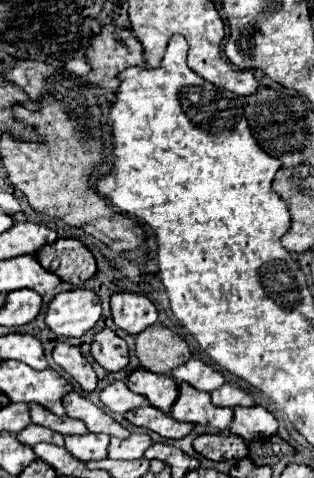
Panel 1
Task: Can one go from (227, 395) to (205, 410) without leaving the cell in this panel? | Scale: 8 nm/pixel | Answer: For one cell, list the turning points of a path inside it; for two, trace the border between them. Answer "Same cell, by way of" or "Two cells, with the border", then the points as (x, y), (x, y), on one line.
Two cells, with the border (210, 393), (212, 404), (215, 404), (219, 407), (233, 409)

